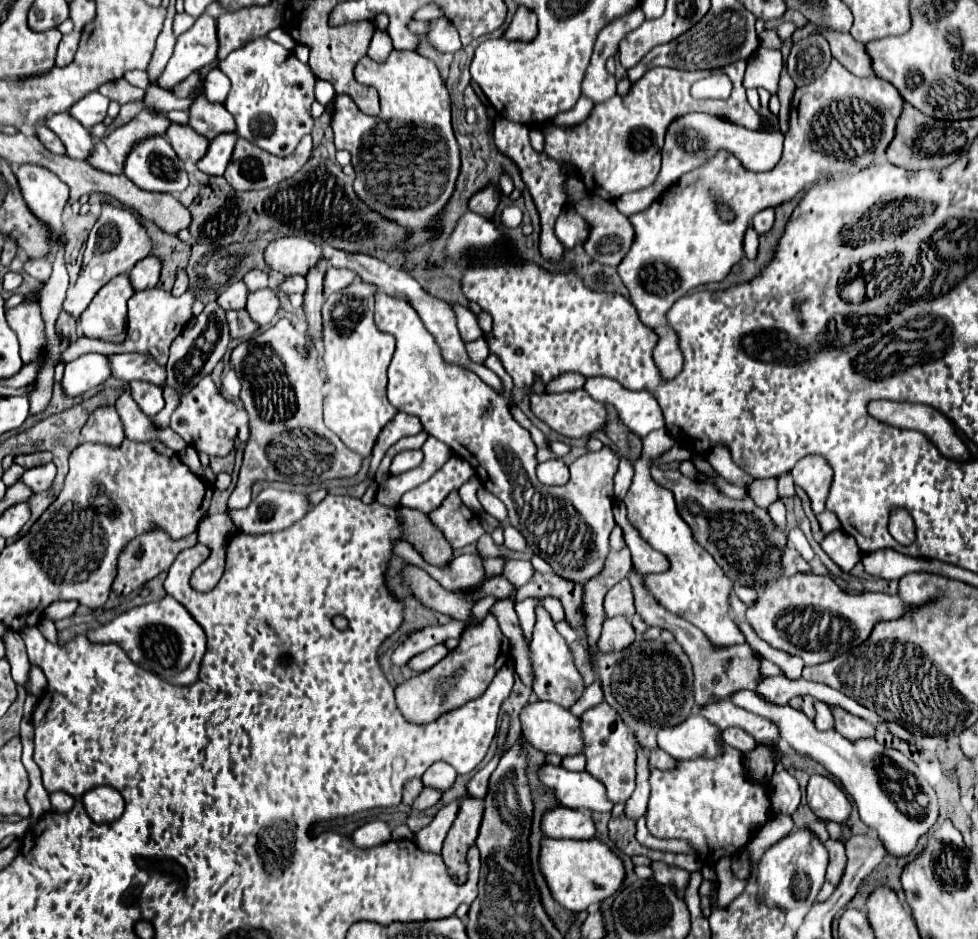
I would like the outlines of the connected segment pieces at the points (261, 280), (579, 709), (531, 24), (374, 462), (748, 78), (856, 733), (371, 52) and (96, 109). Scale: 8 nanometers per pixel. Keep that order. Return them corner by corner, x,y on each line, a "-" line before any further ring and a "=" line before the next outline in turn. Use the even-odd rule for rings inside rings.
250,270
242,280
244,280
244,284
248,286
248,292
254,292
254,290
266,288
266,286
270,284
266,272
262,272
262,270
=
594,680
590,686
584,688
582,696
578,698
578,702
570,708
570,712
574,716
580,716
584,712
584,708
592,708
594,704
602,702
602,686
600,686
600,680
=
518,6
508,30
504,32
502,38
506,40
534,40
534,36
538,34
538,24
536,24
536,16
532,10
=
398,412
398,414
390,420
390,424
384,426
384,430
380,432
380,436
378,436
378,440
376,440
374,448
372,448
372,460
370,460
368,478
374,482
374,474
376,474
378,466
380,466
380,460
384,458
386,450
388,450
394,442
398,442
398,440
404,438
404,436
418,434
418,432
422,432
422,422
420,422
420,418
=
756,50
746,66
746,76
744,76
744,88
754,88
762,86
770,94
776,92
778,88
778,78
780,78
780,68
782,68
782,54
780,50
=
828,706
828,708
832,710
832,716
834,716
834,728
842,736
850,740
858,740
860,736
874,736
874,726
864,718
858,718
840,706
=
376,30
368,48
368,56
376,62
382,62
390,52
392,52
392,38
384,30
=
90,92
82,100
78,100
74,104
74,108
68,110
68,114
72,118
76,118
84,128
92,128
94,124
98,124
106,118
108,104
110,104
110,100
106,96
102,96
100,92

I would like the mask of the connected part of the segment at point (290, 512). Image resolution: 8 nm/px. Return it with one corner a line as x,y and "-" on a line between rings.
266,488
244,510
226,510
240,534
270,534
284,530
310,510
308,498
296,492

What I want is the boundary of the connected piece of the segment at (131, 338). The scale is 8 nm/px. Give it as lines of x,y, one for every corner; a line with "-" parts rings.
150,288
150,290
136,292
128,300
128,336
126,336
124,344
106,344
104,340
100,342
100,340
90,340
90,338
80,336
74,344
70,344
62,352
62,362
70,362
86,352
98,352
98,354
138,352
138,354
152,356
160,366
164,366
168,360
168,348
170,348
172,340
188,326
188,322
192,318
192,310
190,310
192,302
194,302
194,296
190,292
186,292
182,296
172,296
170,292
166,292
162,288

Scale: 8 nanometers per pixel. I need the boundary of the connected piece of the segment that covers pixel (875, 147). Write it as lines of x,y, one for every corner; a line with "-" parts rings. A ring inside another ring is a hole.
832,58
830,66
816,82
796,90
790,110
790,128
784,134
784,152
776,168
772,168
770,172
752,172
744,168
734,154
726,150
718,150
708,162
684,174
646,210
628,216
630,224
634,226
634,244
626,254
626,258
620,262
618,276
628,288
630,302
636,306
640,320
660,334
660,342
654,350
654,362
668,380
670,376
676,376
682,370
682,352
678,352
678,338
674,336
674,332
670,330
664,318
670,306
690,288
708,282
720,282
726,278
730,268
738,264
740,258
744,256
742,238
756,212
792,200
798,192
804,190
806,184
828,178
830,174
856,172
860,168
870,166
878,154
884,154
886,144
890,144
900,110
902,110
902,96
896,92
896,88
890,82
856,78
850,72
846,72
846,68
836,58
-
718,204
728,206
734,214
734,220
730,222
722,220
718,216

